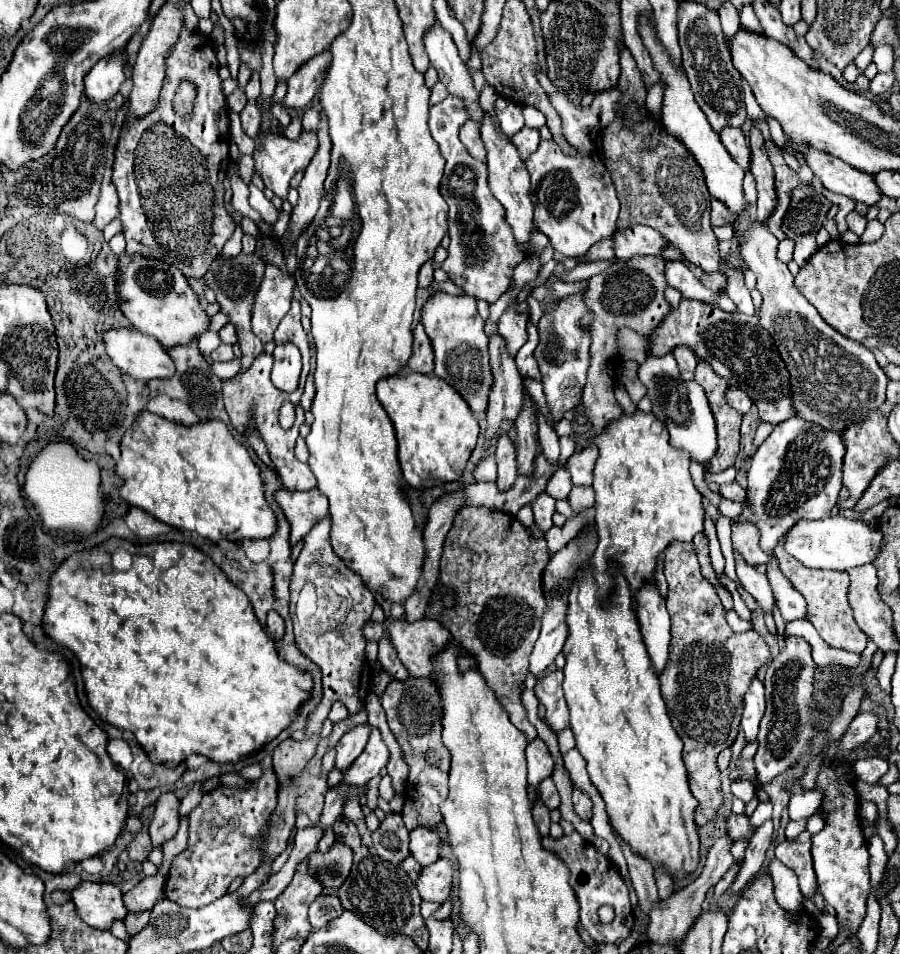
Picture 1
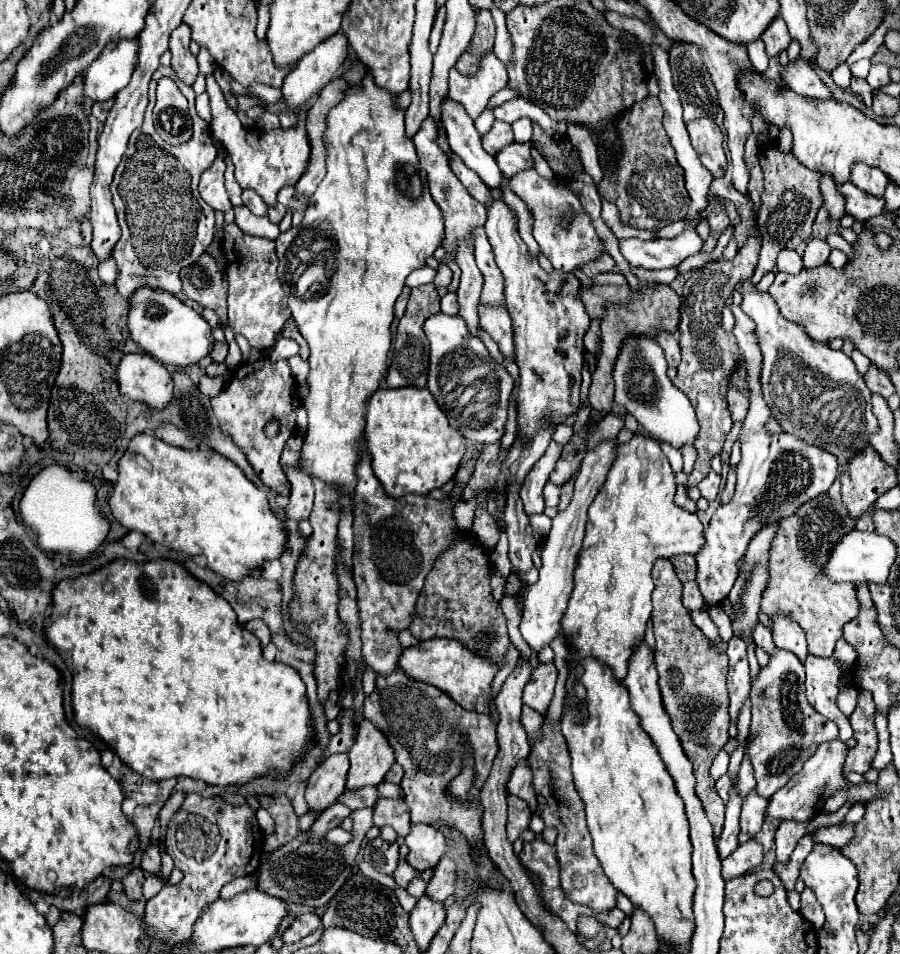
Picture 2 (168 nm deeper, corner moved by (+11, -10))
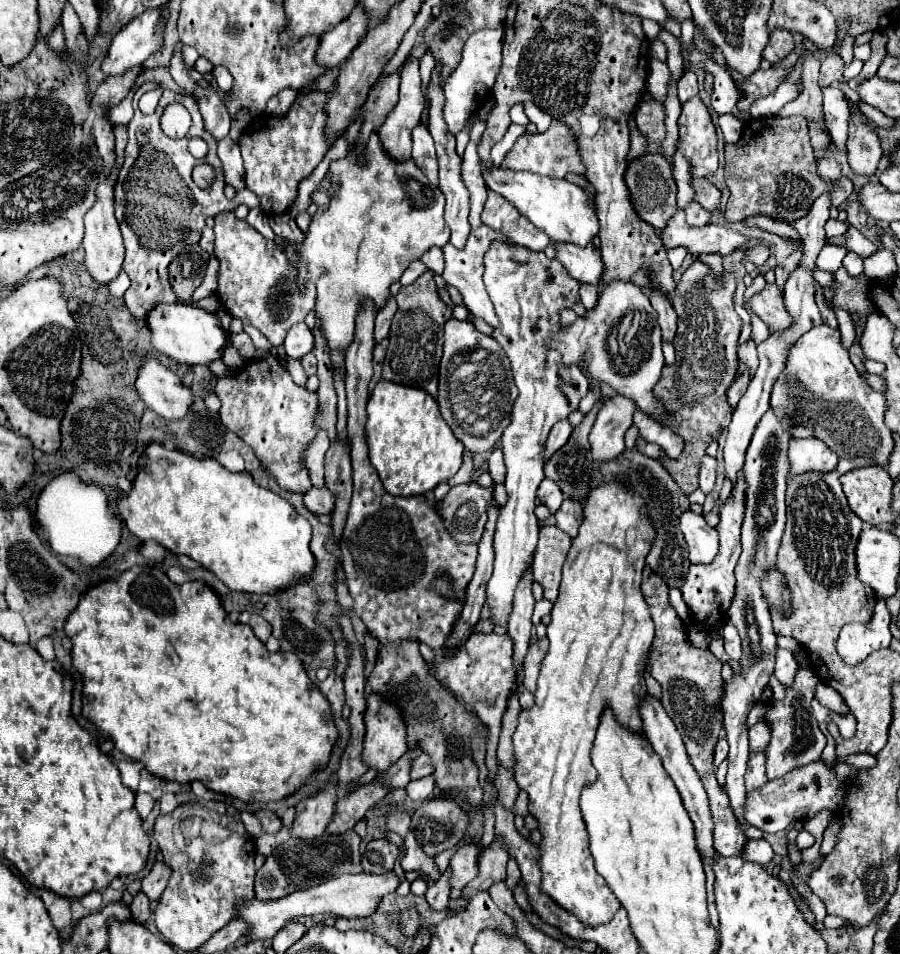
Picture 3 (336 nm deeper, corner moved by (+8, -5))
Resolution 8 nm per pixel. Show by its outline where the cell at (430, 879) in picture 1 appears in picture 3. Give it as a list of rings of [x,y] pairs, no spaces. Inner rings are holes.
[[[478,843],[464,845],[456,851],[456,855],[450,861],[452,869],[452,887],[464,889],[476,875],[478,875],[478,855],[482,847]]]

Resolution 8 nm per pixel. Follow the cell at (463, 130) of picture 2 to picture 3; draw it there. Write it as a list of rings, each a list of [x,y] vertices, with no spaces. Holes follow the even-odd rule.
[[[492,165],[492,169],[484,175],[484,181],[488,189],[510,201],[520,211],[520,215],[532,221],[554,243],[574,243],[586,247],[598,235],[600,225],[588,193],[566,179],[552,179],[528,171],[504,171]]]

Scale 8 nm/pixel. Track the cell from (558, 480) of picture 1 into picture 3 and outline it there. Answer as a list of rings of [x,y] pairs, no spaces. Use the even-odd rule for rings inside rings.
[[[542,479],[542,483],[540,483],[540,487],[538,487],[538,499],[550,509],[550,513],[554,515],[556,511],[558,511],[558,507],[562,505],[562,491],[560,491],[560,487],[554,483],[554,481],[550,481],[550,479]]]

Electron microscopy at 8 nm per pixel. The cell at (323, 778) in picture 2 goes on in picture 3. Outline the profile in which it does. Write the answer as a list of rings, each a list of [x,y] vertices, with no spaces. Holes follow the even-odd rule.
[[[336,781],[328,783],[326,791],[316,797],[308,797],[296,805],[296,819],[292,823],[292,837],[300,839],[316,839],[324,835],[338,801],[338,785]]]

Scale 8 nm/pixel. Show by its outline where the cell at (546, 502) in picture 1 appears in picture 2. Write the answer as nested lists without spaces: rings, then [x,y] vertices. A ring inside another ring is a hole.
[[[555,442],[549,444],[547,452],[535,462],[533,470],[527,474],[525,482],[523,482],[523,488],[521,488],[521,500],[523,500],[523,506],[525,506],[525,512],[529,516],[533,514],[543,514],[545,510],[545,502],[543,502],[543,486],[557,462],[561,454],[561,446],[557,446]]]

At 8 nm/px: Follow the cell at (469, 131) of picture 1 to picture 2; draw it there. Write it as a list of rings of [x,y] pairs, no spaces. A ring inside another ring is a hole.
[[[451,152],[449,162],[451,162],[451,170],[461,180],[461,184],[469,190],[469,194],[477,202],[487,204],[491,200],[491,194],[489,194],[489,188],[485,188],[485,182],[477,176],[477,172],[473,172],[471,168],[465,168],[465,164],[461,164],[461,160],[457,160],[457,154],[455,152]]]

